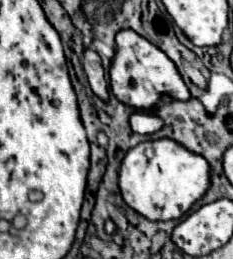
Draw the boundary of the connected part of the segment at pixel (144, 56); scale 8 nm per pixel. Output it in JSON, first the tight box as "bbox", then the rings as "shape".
{"bbox":[109,30,191,110],"shape":[[[121,30],[115,40],[117,40],[117,54],[113,58],[109,74],[115,80],[115,96],[123,104],[133,106],[137,110],[149,110],[159,102],[161,94],[171,94],[175,100],[191,98],[191,92],[181,80],[175,64],[157,46],[153,46],[149,40],[141,38],[133,30]]]}

